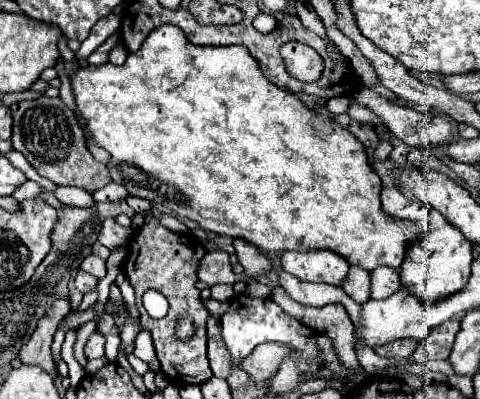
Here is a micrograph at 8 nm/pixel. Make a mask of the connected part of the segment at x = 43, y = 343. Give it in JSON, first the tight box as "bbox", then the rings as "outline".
{"bbox":[19,298,71,378],"outline":[[[59,298],[51,304],[47,314],[37,322],[37,328],[31,334],[29,342],[23,344],[19,350],[19,360],[23,364],[43,366],[43,370],[47,370],[53,378],[59,376],[55,362],[53,362],[53,356],[51,356],[51,344],[53,344],[53,336],[57,332],[57,326],[61,324],[61,320],[69,312],[71,312],[71,304],[67,298]]]}

